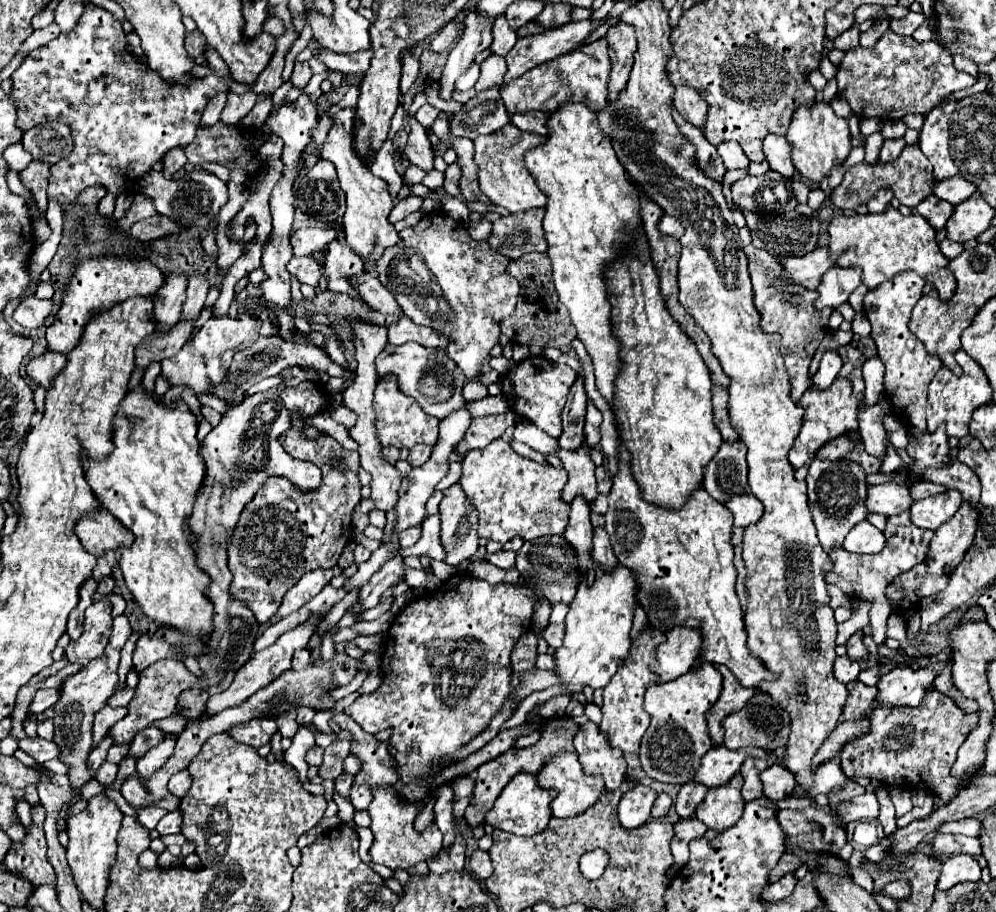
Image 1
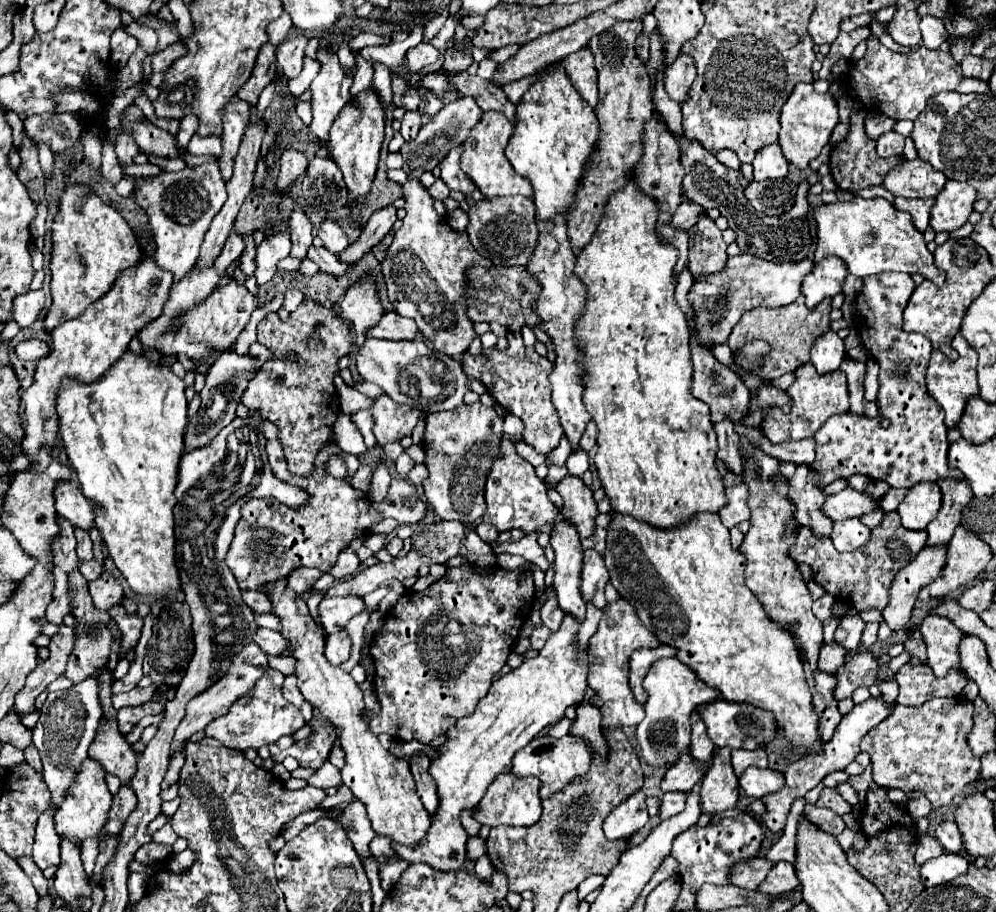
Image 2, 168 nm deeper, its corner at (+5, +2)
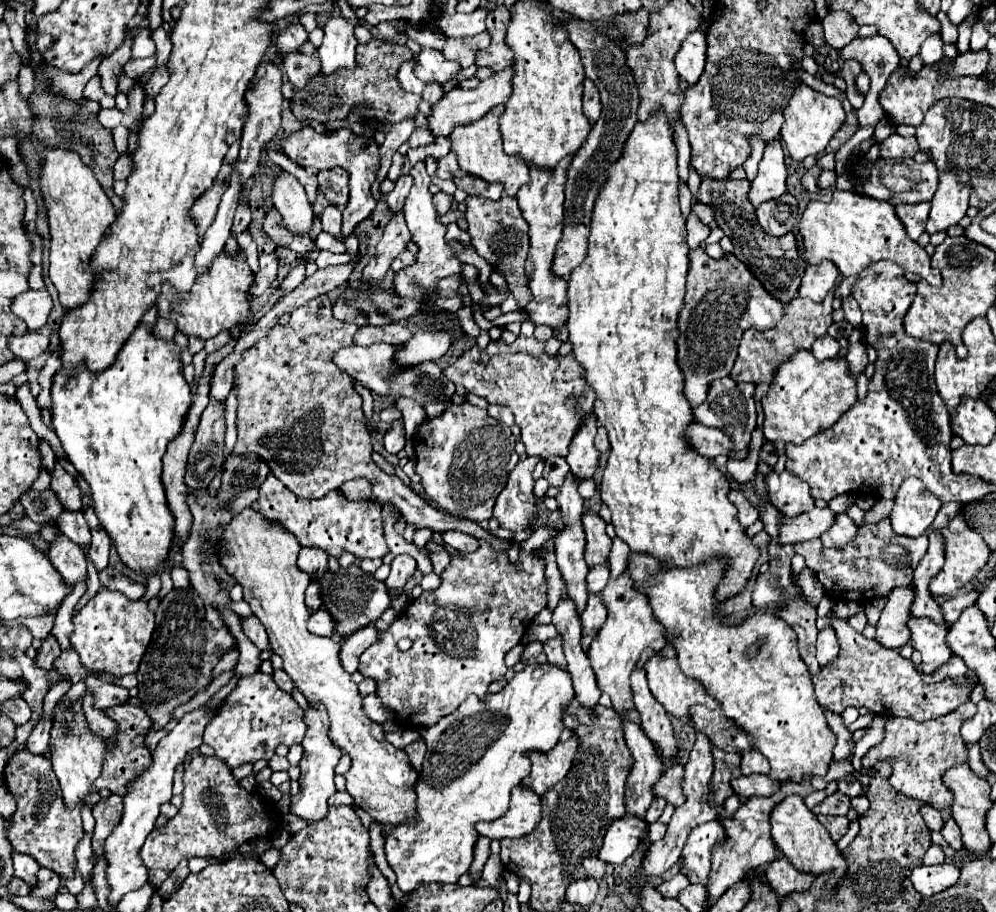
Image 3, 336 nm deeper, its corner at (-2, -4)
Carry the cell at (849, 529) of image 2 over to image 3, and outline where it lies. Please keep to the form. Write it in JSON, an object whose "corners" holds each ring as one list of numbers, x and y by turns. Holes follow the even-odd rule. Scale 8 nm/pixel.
{"corners":[[839,513,837,523,833,523,833,527,825,531,825,535,821,535,821,541,825,547,843,547,845,543,855,539,855,533,857,525,845,513]]}

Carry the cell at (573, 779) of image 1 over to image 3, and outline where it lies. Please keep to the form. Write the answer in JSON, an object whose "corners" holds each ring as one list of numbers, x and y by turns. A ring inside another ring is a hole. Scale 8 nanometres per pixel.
{"corners":[[571,737,567,741,559,741,553,751,529,751,533,767,531,773,521,781,521,785,529,787,537,795,543,795,549,787,553,787,567,775,577,747,579,739]]}

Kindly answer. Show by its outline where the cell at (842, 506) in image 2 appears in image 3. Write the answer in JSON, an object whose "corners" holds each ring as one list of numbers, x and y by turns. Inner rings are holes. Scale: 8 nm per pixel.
{"corners":[[813,507,813,511,805,511,805,515,797,517,781,517,781,529,779,529,779,545,789,543,801,543,819,537,833,525,835,513,827,509]]}

